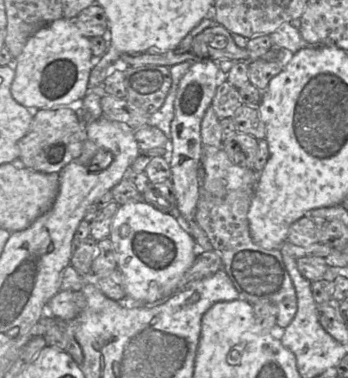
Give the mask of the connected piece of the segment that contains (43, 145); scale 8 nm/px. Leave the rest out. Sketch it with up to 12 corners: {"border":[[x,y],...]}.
{"border":[[39,109],[19,140],[21,166],[59,173],[86,132],[74,110]]}

